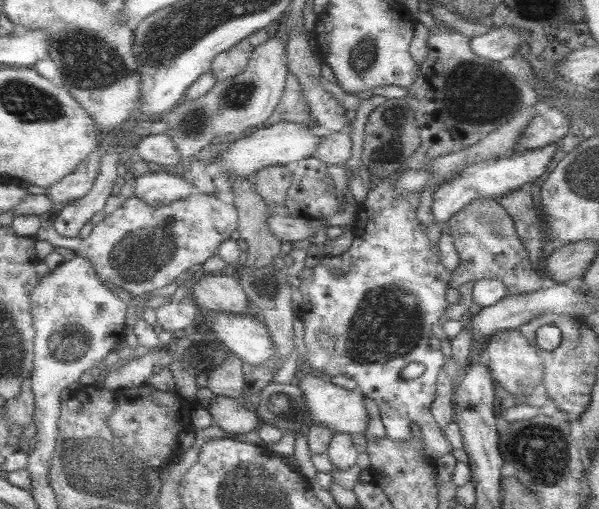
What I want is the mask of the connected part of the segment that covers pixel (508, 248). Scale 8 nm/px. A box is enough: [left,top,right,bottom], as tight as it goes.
[450,198,548,296]

